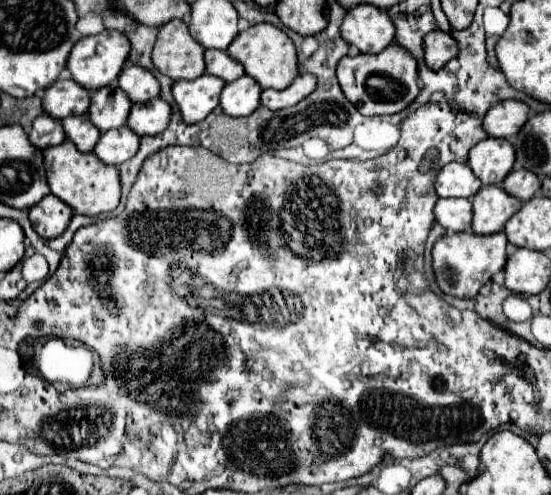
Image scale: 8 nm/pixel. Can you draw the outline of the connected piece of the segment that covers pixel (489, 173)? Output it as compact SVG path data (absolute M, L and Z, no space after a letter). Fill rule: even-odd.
M482 139L470 149L468 165L482 185L500 185L514 165L514 149L508 139Z

